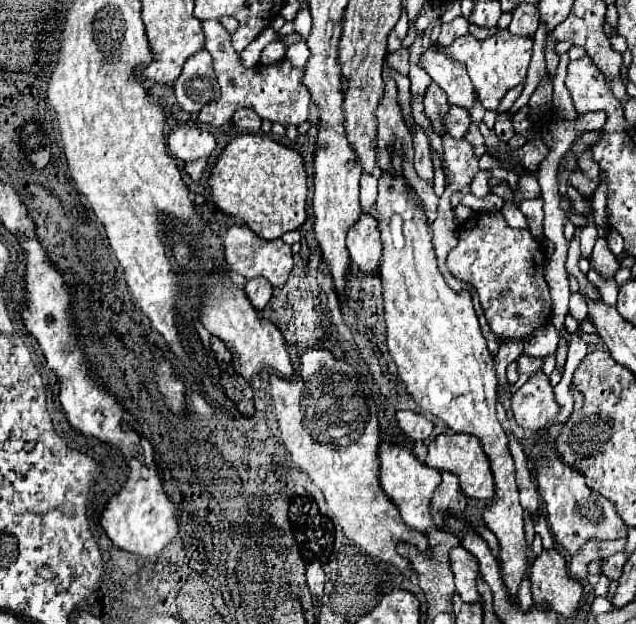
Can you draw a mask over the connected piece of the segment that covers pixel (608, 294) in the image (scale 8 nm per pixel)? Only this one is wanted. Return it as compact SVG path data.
M593 267L589 269L587 273L587 279L599 289L601 293L601 299L607 303L607 305L616 305L617 302L617 283L615 279L603 279Z

